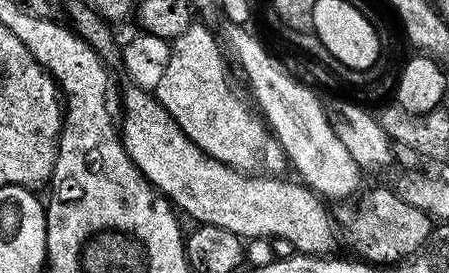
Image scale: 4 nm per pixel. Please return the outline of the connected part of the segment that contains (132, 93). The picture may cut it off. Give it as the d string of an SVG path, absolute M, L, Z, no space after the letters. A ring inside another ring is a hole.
M131 85L125 86L122 91L122 122L119 124L121 136L124 140L124 148L126 153L130 157L130 161L138 170L144 175L144 180L152 184L169 203L172 204L173 208L176 208L179 212L185 211L197 224L203 225L209 223L214 225L218 229L230 229L230 233L240 236L245 241L251 241L253 239L266 239L274 240L278 237L283 237L286 241L291 241L294 245L294 249L297 253L302 255L328 255L336 247L336 239L338 243L338 231L334 226L334 215L331 210L327 211L325 200L321 196L317 195L311 187L305 187L303 182L295 181L296 183L287 183L284 179L272 179L276 177L265 177L260 173L245 173L242 171L236 171L230 165L226 165L222 161L218 161L214 157L210 157L205 151L198 149L190 137L186 137L186 133L182 133L180 126L174 121L174 117L170 117L170 113L166 113L166 109L155 97L155 94L151 91L144 91L140 87L133 87Z

